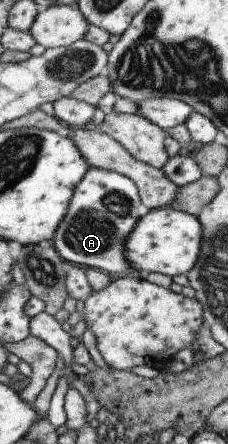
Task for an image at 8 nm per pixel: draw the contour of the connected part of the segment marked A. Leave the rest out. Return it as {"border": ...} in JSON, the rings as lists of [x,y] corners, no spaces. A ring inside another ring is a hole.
{"border":[[[93,168],[84,178],[84,182],[76,188],[68,213],[56,232],[53,240],[56,251],[61,258],[71,265],[96,268],[109,275],[135,275],[139,271],[133,268],[126,256],[126,244],[134,233],[138,222],[149,213],[149,209],[142,203],[137,185],[125,175],[118,172]]]}

